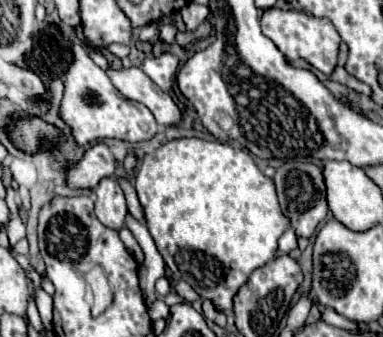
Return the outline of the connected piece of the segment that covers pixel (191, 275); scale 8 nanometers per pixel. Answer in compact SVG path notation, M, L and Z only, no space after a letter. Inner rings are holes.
M176 138L162 144L154 154L144 156L134 180L140 204L144 208L146 226L162 254L174 280L188 282L200 298L208 298L218 312L234 306L234 296L246 284L248 276L272 260L278 252L278 238L290 226L290 218L282 214L272 178L264 176L244 148L218 140Z

